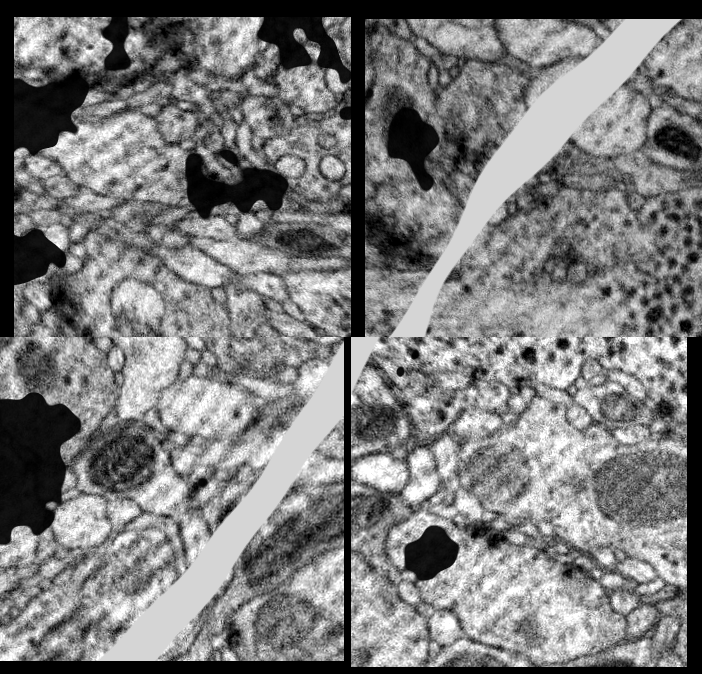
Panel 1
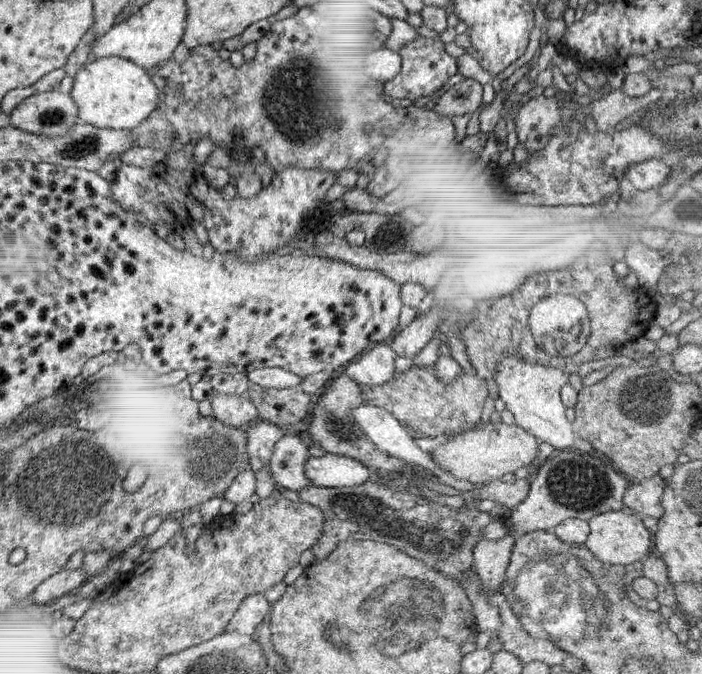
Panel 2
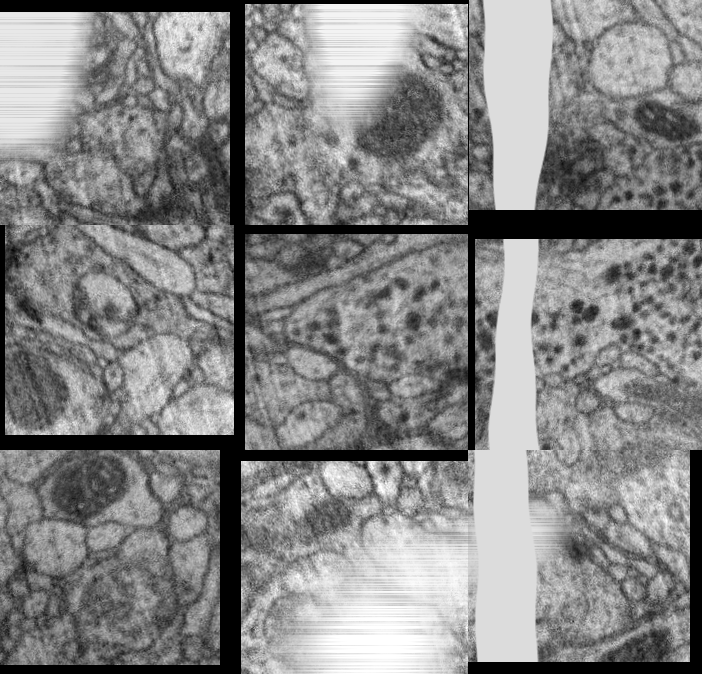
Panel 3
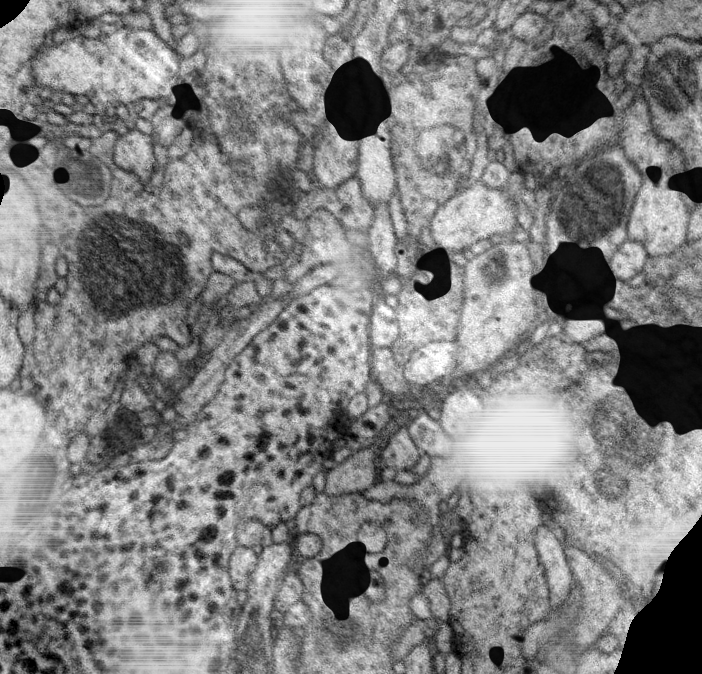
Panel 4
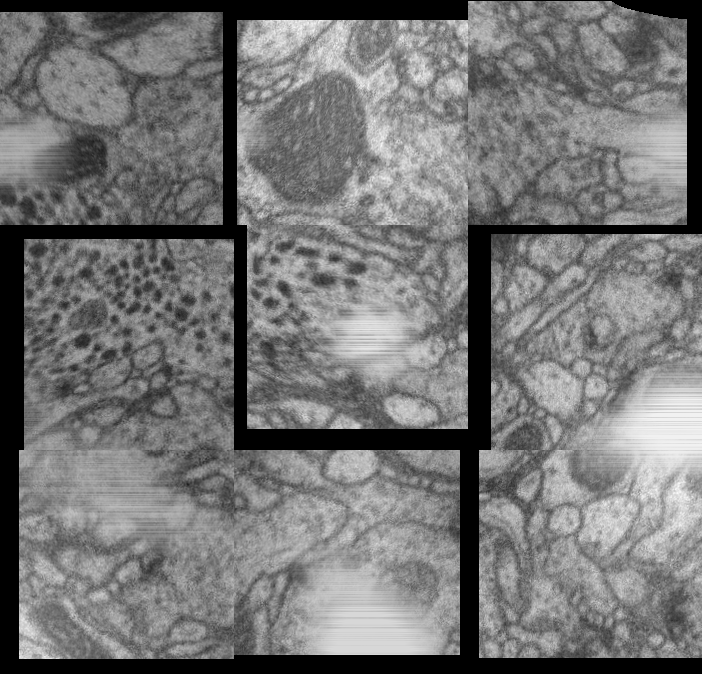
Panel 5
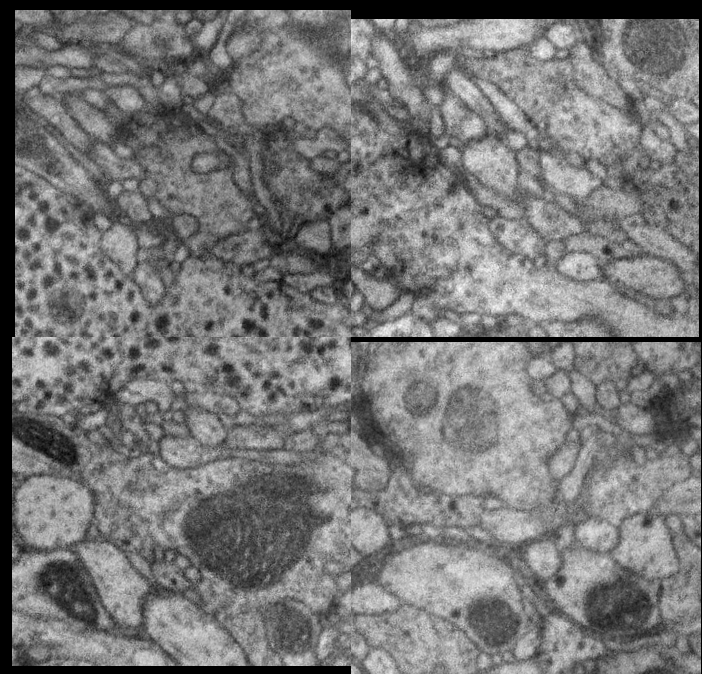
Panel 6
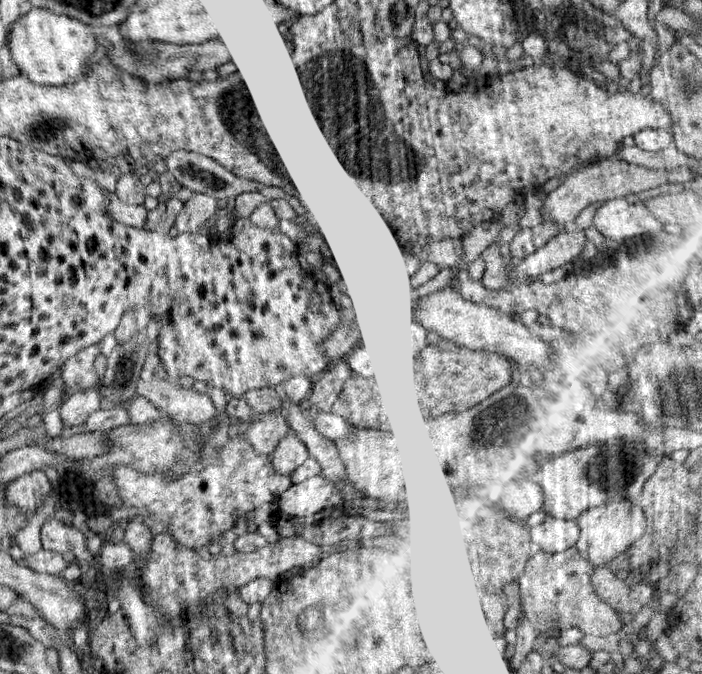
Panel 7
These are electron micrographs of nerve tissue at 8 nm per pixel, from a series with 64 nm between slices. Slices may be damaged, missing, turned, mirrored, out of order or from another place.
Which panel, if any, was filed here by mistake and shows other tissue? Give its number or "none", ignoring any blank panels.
none

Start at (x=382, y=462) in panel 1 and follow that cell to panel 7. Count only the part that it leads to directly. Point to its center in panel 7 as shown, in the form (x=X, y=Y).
(x=310, y=497)

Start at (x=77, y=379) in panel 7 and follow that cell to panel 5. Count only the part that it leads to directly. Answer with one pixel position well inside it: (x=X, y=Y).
(x=106, y=376)

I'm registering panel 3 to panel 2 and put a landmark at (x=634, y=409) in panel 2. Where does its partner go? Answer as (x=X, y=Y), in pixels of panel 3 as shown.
(x=44, y=403)

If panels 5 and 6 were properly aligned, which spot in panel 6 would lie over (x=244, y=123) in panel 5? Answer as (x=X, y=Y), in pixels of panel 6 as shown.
(x=178, y=531)

